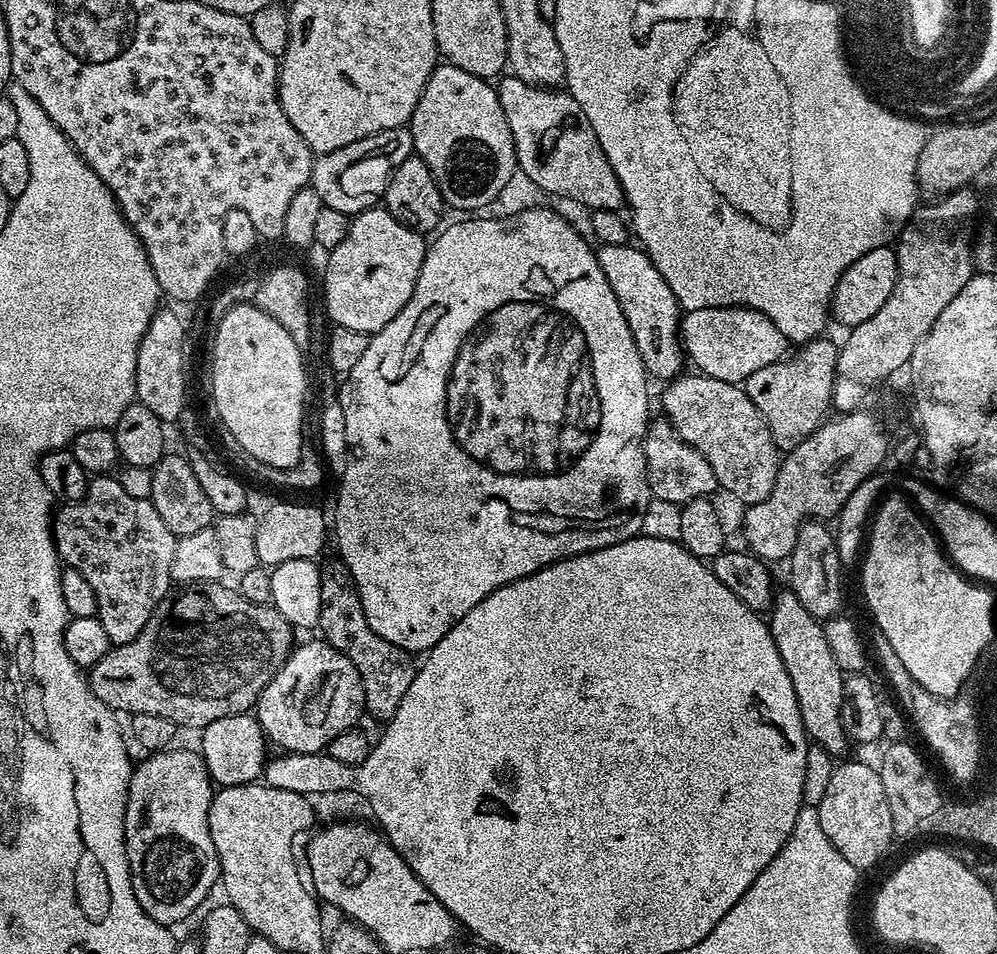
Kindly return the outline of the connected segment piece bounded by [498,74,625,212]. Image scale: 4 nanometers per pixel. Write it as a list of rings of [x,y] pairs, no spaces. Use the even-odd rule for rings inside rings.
[[[511,74],[505,75],[500,82],[501,84],[498,84],[500,105],[506,114],[510,134],[514,138],[516,162],[522,176],[524,172],[525,178],[530,183],[537,184],[542,191],[549,192],[552,196],[569,196],[570,199],[577,200],[582,207],[588,208],[587,210],[605,208],[615,212],[623,209],[624,191],[618,182],[618,174],[614,174],[598,142],[598,134],[594,134],[594,126],[590,126],[590,118],[582,114],[582,106],[574,102],[572,95],[566,90],[534,88]]]

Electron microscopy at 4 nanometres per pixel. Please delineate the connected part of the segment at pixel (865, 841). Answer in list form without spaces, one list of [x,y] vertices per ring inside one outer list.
[[[856,760],[849,764],[837,763],[826,795],[815,810],[826,838],[834,842],[834,850],[838,850],[838,854],[842,854],[842,858],[846,858],[846,862],[850,862],[850,866],[858,870],[874,867],[894,843],[890,802],[886,798],[886,790],[882,790],[879,771],[873,765],[871,768],[870,765],[859,764]]]

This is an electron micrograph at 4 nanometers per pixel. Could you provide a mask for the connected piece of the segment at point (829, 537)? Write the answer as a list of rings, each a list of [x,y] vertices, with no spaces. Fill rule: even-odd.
[[[815,518],[801,524],[787,565],[788,572],[792,575],[790,591],[798,598],[798,602],[802,602],[802,606],[806,606],[806,610],[810,610],[813,618],[821,622],[841,615],[843,608],[840,607],[844,604],[844,592],[840,589],[842,563],[833,529],[828,529],[828,526]]]

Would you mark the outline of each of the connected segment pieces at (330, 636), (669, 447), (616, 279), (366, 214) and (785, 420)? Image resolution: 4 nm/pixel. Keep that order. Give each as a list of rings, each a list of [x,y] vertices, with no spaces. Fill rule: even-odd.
[[[339,558],[323,561],[320,564],[320,581],[322,582],[322,606],[318,632],[323,639],[334,646],[350,662],[354,662],[354,670],[362,678],[364,706],[367,715],[379,722],[387,722],[402,706],[402,698],[406,698],[406,690],[410,690],[410,682],[414,682],[417,661],[406,650],[386,642],[386,638],[378,638],[374,630],[370,630],[370,622],[366,622],[366,614],[362,610],[360,595],[356,589],[354,578],[344,561]]]
[[[666,418],[653,419],[644,435],[644,457],[646,458],[646,478],[648,491],[662,502],[674,502],[683,505],[694,498],[711,497],[718,485],[714,478],[714,470],[710,470],[710,462],[694,450],[676,433],[674,426]]]
[[[631,243],[618,246],[602,244],[595,249],[595,254],[598,266],[602,266],[602,274],[606,274],[606,282],[610,282],[610,290],[614,290],[614,298],[618,298],[618,306],[622,306],[622,314],[630,328],[636,328],[636,320],[640,320],[640,332],[648,332],[648,324],[644,324],[644,320],[672,320],[672,304],[676,300],[674,290],[666,286],[666,278],[658,274],[654,262],[650,262],[643,248]],[[644,304],[656,304],[656,308],[644,308]],[[640,312],[652,312],[652,316],[640,316]]]
[[[377,206],[355,213],[346,238],[327,253],[324,304],[331,323],[369,334],[382,330],[410,302],[425,251],[425,237],[391,216],[387,208]]]
[[[824,339],[801,343],[796,353],[793,351],[787,358],[755,371],[742,384],[750,402],[758,406],[758,414],[762,414],[781,453],[788,453],[805,438],[816,433],[832,408],[838,348],[835,343],[832,345]]]

